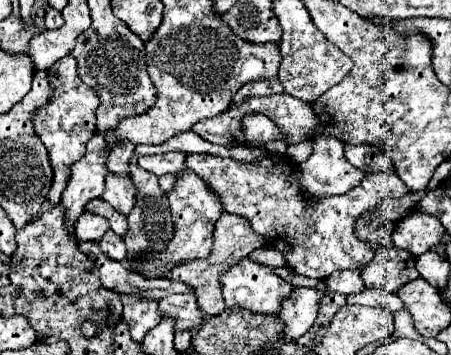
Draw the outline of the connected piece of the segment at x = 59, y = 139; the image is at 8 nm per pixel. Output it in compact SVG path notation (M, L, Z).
M72 54L60 58L52 68L48 68L48 82L52 86L52 96L42 108L36 108L36 112L32 112L32 124L36 136L46 146L50 154L50 164L54 168L54 182L48 192L48 200L52 204L58 204L70 176L70 166L82 158L86 142L88 138L92 138L92 132L96 130L96 108L100 100L96 92L84 86L78 78L76 60Z

